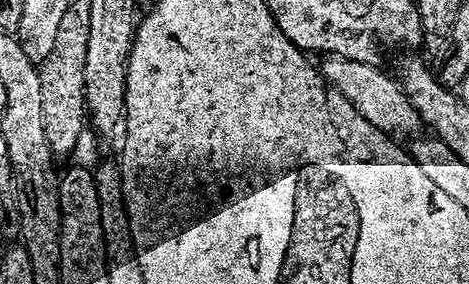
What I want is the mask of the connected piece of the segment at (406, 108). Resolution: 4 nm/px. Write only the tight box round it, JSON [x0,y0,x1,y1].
[319,56,420,134]

